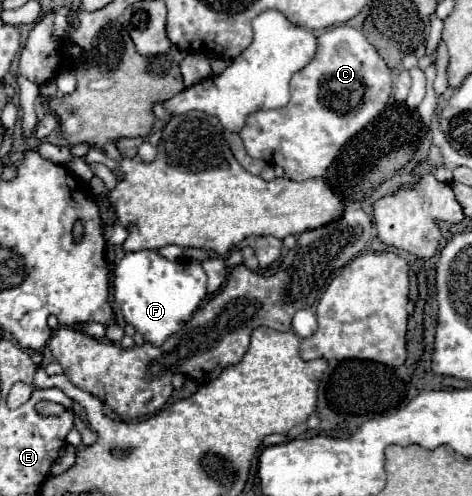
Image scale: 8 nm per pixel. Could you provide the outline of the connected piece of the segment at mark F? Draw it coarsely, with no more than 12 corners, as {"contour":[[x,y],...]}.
{"contour":[[127,252],[113,272],[125,322],[161,346],[207,294],[199,262]]}

